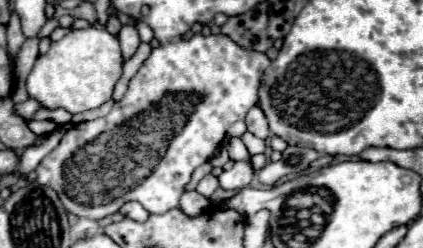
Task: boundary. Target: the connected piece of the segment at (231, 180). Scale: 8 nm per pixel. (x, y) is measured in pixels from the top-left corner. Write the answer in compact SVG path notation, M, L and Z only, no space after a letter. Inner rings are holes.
M234 162L230 170L224 170L218 176L218 182L220 182L220 188L224 190L240 190L248 186L252 178L254 178L254 170L250 168L248 162Z

